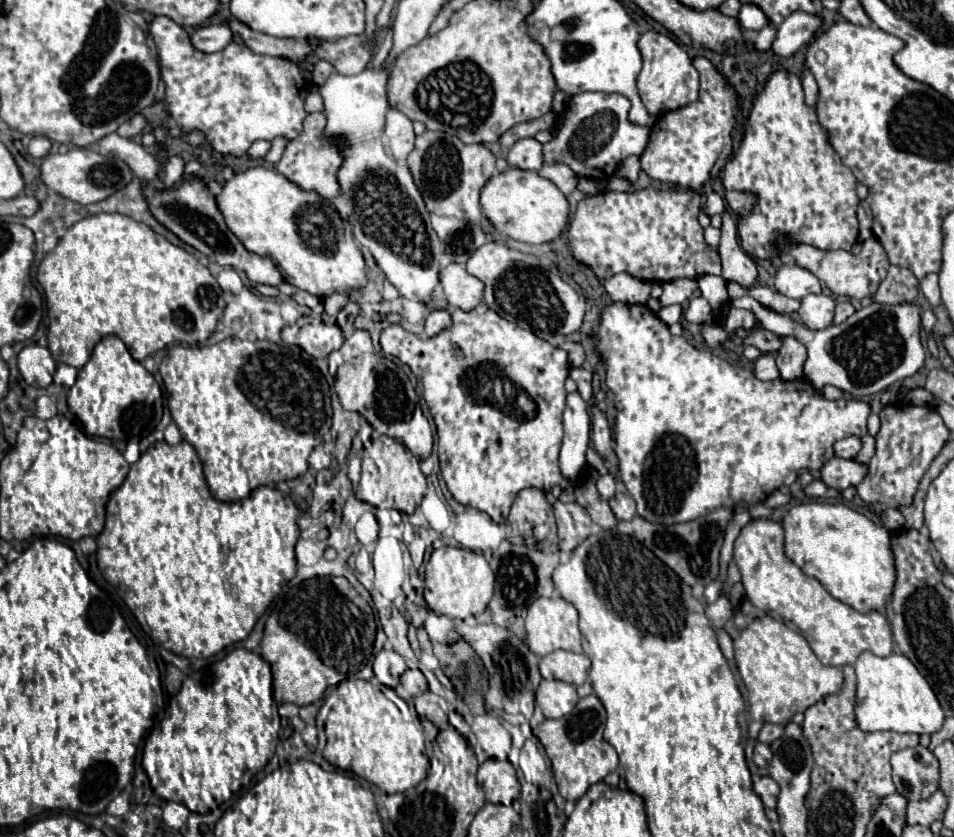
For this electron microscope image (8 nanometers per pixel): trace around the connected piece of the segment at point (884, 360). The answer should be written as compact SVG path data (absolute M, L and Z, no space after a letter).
M751 296L731 300L731 304L755 312L759 324L769 332L781 338L795 336L801 344L805 344L809 352L809 358L805 362L805 378L813 384L815 390L831 384L849 396L863 398L885 390L897 380L913 376L925 360L925 352L919 340L921 308L917 304L871 304L857 310L843 324L829 326L825 330L809 330L803 322L797 322L785 314L777 314L775 310L761 306Z

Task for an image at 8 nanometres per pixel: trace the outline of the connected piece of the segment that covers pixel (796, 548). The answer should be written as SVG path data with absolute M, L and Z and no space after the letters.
M809 502L793 506L785 520L785 554L811 578L817 578L823 588L837 600L855 608L857 612L873 612L883 610L891 600L891 592L895 588L895 556L891 548L891 534L885 526L875 524L867 516L847 508L845 504L825 504L825 502Z

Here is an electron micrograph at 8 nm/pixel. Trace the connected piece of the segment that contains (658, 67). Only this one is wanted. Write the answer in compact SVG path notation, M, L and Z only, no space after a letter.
M649 30L641 34L637 48L643 56L643 68L637 76L637 90L647 112L659 114L663 110L675 110L695 102L695 96L699 96L699 72L687 52L673 38Z

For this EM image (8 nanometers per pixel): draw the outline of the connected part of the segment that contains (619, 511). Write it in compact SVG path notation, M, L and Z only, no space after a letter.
M617 492L609 500L609 506L611 506L617 520L631 520L635 516L635 502L633 502L633 498L629 494Z

